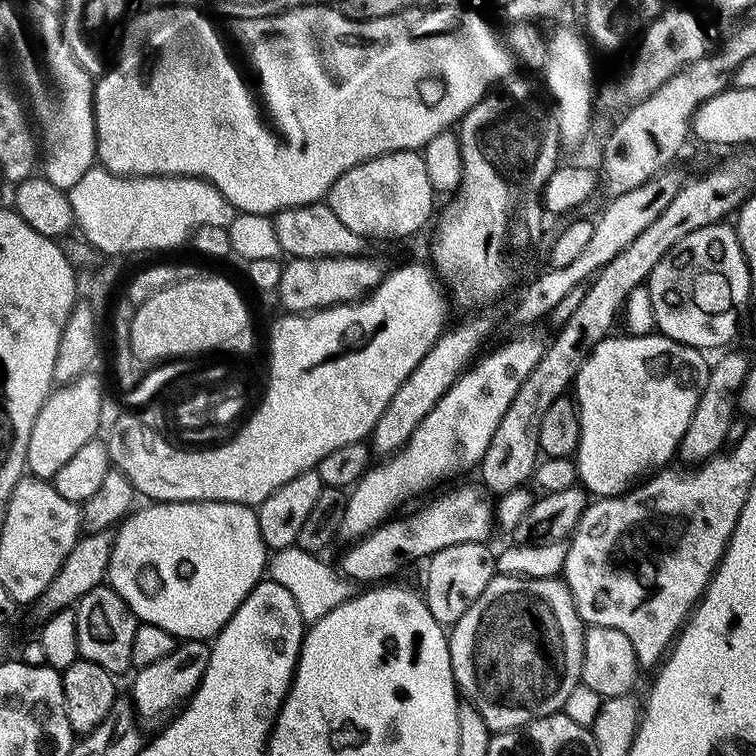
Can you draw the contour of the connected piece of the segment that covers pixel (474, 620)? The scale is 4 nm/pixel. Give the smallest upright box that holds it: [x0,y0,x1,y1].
[448,574,585,734]

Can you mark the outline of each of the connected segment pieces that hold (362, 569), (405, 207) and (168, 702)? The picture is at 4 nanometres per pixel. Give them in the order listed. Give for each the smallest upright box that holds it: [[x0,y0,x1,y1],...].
[[338,483,494,586],[326,150,434,241],[130,640,211,721]]

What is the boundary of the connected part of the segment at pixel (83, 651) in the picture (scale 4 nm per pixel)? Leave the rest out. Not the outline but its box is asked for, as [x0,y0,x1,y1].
[74,586,138,674]

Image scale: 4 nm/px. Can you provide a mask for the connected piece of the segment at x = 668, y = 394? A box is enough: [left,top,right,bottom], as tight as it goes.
[572,333,709,499]

